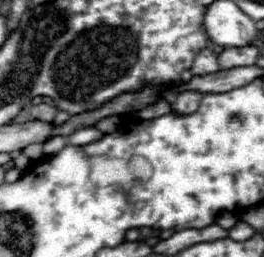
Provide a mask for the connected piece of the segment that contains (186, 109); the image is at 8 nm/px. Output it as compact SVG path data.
M183 91L183 93L179 93L177 97L173 97L171 111L177 113L177 115L189 115L189 113L195 113L197 107L199 107L201 97L203 97L201 93L195 93L195 91Z

